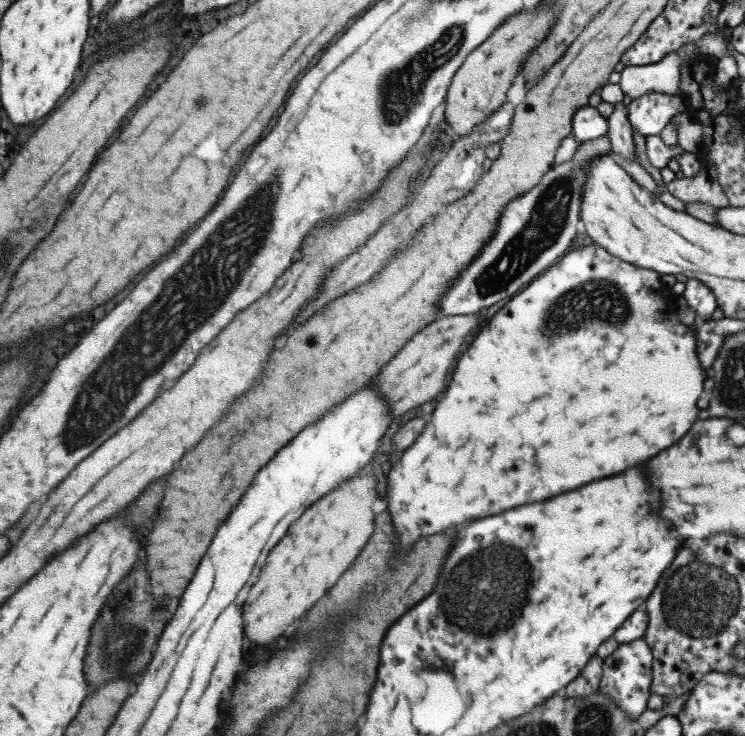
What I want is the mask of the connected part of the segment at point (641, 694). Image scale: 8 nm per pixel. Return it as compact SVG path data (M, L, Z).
M643 638L619 644L609 656L602 659L598 690L608 696L625 716L636 720L646 709L645 702L650 695L651 663L652 654Z

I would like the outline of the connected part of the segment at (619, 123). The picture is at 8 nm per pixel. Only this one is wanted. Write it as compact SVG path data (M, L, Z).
M621 101L612 104L612 112L607 115L606 135L611 145L611 153L615 157L637 160L633 139L632 127L627 122L627 111Z

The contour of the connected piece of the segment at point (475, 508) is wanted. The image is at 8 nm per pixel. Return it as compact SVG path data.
M595 244L583 246L581 249L569 250L565 253L549 267L547 272L543 272L537 280L533 280L523 292L513 296L483 326L483 330L477 334L471 346L454 363L445 386L445 393L437 404L437 410L431 412L429 422L425 424L413 444L401 454L395 466L389 470L387 508L393 520L393 528L397 532L397 540L403 546L401 550L409 548L409 544L413 544L421 536L441 532L465 520L473 521L483 516L503 513L504 510L527 502L541 502L561 492L579 488L591 480L619 474L625 468L635 466L637 462L643 462L655 456L659 450L671 446L691 428L691 424L697 418L695 400L701 394L701 384L705 378L705 370L699 366L697 352L695 352L695 328L705 321L696 317L691 326L685 326L675 318L671 310L664 314L663 283L659 276L660 274L653 270L623 262Z

